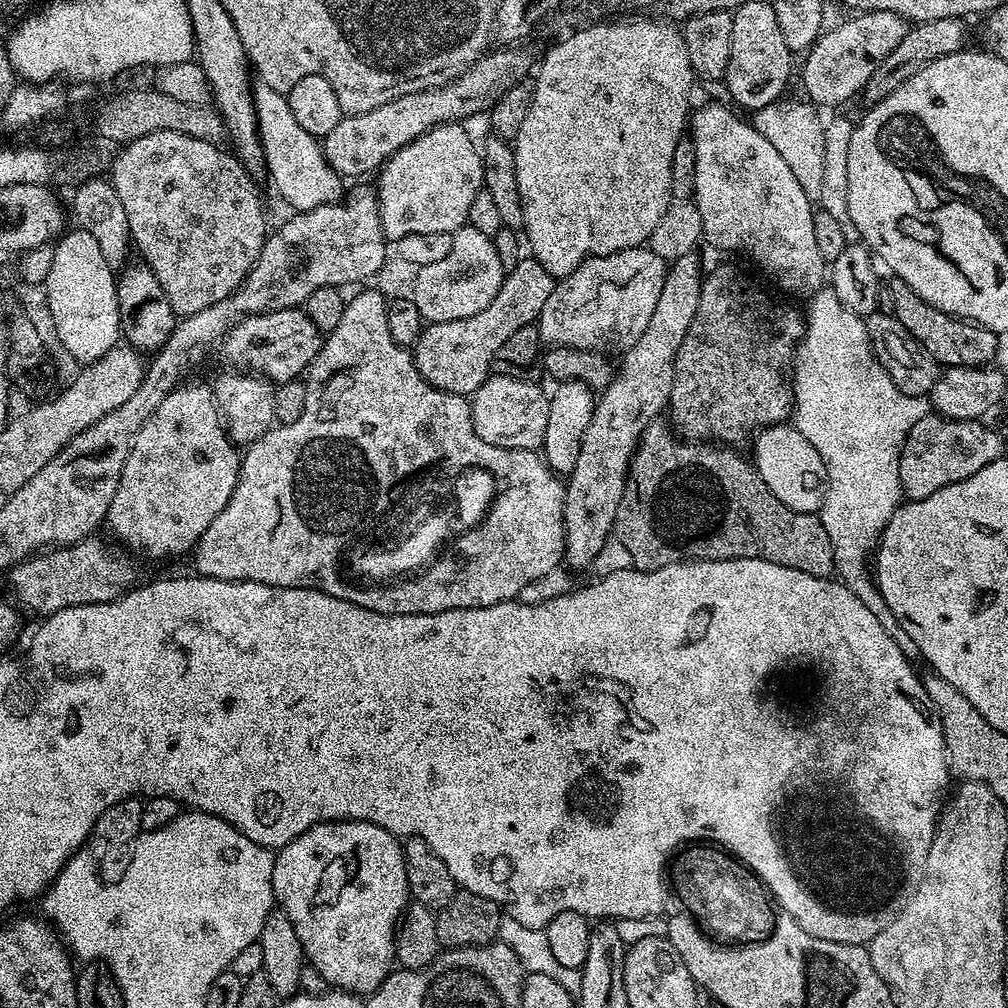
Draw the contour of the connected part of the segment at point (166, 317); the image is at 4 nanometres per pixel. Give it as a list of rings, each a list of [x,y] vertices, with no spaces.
[[[143,262],[125,263],[116,277],[116,297],[118,298],[118,318],[123,339],[141,354],[154,354],[170,338],[178,319],[175,310],[166,298],[166,290],[158,286],[154,270]]]

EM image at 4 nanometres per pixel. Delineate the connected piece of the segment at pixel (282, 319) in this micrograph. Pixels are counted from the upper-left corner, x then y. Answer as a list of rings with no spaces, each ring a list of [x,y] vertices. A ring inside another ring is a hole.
[[[303,307],[246,316],[228,329],[222,341],[229,369],[255,374],[276,386],[301,379],[311,369],[321,347],[320,328],[310,322]]]

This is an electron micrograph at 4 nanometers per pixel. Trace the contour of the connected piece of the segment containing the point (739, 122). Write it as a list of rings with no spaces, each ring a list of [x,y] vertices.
[[[704,104],[697,112],[695,109],[691,113],[690,139],[694,142],[695,152],[694,186],[696,191],[694,203],[698,206],[698,214],[702,214],[703,243],[709,244],[712,248],[717,248],[720,252],[741,252],[742,255],[749,256],[758,267],[764,268],[765,274],[770,279],[777,280],[786,291],[793,292],[796,296],[805,296],[805,298],[815,296],[826,284],[826,261],[818,250],[817,240],[814,239],[814,204],[806,194],[806,190],[802,190],[802,186],[798,186],[798,178],[794,178],[790,166],[786,166],[785,160],[778,155],[778,150],[774,150],[774,146],[770,146],[770,142],[766,142],[766,138],[762,138],[762,134],[758,134],[758,130],[754,130],[752,123],[745,117],[743,120],[742,117],[735,116],[724,104]]]

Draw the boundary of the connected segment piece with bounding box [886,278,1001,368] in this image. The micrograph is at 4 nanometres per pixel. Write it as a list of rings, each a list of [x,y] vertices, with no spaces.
[[[895,278],[889,279],[886,286],[890,294],[894,294],[894,310],[892,315],[910,330],[910,334],[944,368],[987,368],[993,363],[996,351],[1000,348],[1001,337],[991,332],[986,326],[974,324],[970,320],[961,320],[959,316],[951,316],[918,298],[906,282]]]

